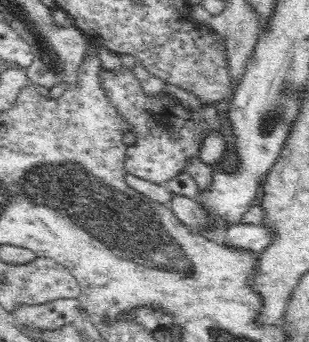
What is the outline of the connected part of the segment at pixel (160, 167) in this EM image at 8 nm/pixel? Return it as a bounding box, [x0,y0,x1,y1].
[98,68,220,185]

